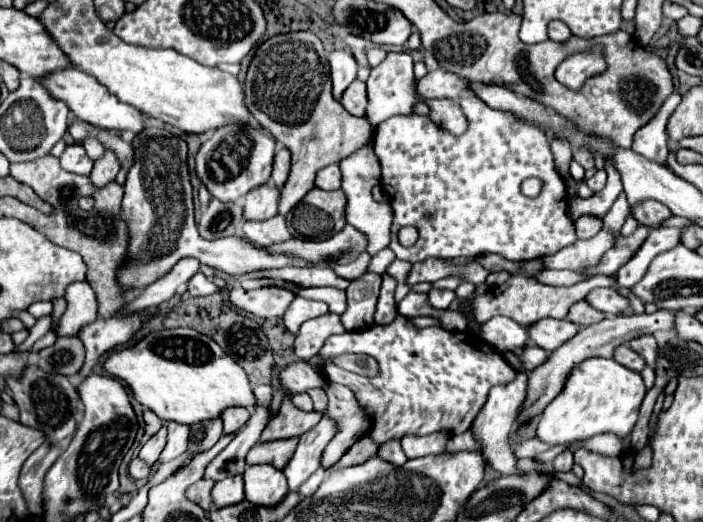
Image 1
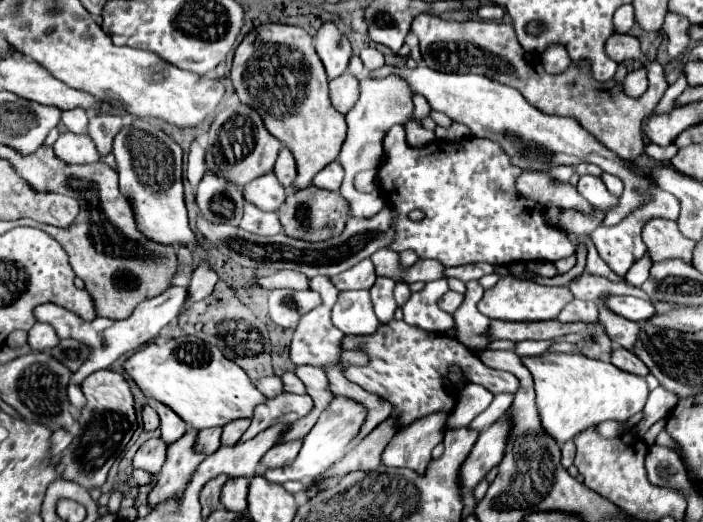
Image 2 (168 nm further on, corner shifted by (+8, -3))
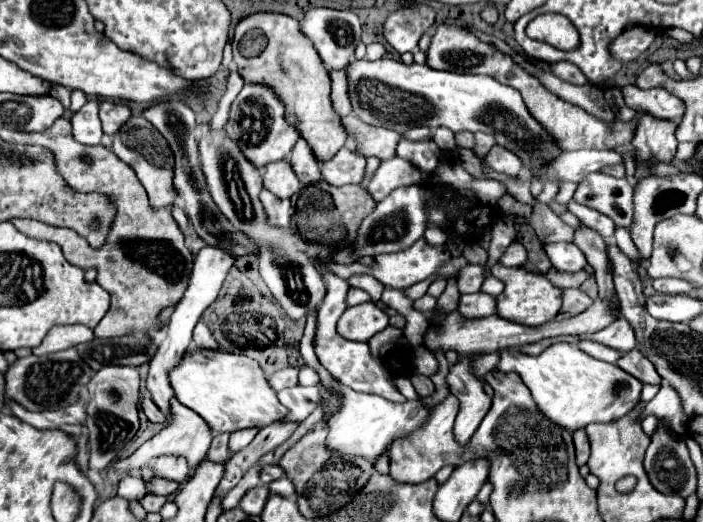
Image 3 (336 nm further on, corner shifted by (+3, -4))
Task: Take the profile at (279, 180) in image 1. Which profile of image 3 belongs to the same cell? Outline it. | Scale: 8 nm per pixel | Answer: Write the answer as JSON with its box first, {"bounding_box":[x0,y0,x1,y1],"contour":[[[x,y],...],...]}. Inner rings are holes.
{"bounding_box":[289,138,321,184],"contour":[[[299,138],[289,158],[301,184],[315,184],[321,180],[321,162],[315,158],[307,140]]]}

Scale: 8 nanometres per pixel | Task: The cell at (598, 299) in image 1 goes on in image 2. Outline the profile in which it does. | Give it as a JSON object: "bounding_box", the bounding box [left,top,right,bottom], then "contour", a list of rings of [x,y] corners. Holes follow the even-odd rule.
{"bounding_box":[604,297,656,321],"contour":[[[608,297],[608,299],[604,299],[604,305],[612,313],[626,317],[630,321],[642,321],[656,313],[650,301],[638,299],[638,297]]]}

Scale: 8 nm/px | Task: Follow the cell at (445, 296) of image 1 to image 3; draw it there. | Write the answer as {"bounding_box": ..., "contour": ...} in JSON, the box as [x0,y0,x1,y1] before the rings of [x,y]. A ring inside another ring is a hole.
{"bounding_box":[459,292,497,318],"contour":[[[485,292],[463,294],[461,302],[459,302],[459,312],[463,312],[463,316],[471,316],[471,318],[493,316],[493,314],[497,314],[495,296],[485,294]]]}

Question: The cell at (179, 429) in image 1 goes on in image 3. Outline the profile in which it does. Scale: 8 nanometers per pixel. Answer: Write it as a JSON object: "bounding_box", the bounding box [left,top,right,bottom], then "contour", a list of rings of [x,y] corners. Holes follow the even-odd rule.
{"bounding_box":[147,246,235,412],"contour":[[[203,246],[195,258],[195,266],[193,266],[193,274],[191,274],[191,282],[189,282],[189,288],[185,292],[185,296],[181,298],[181,302],[175,306],[173,314],[171,314],[171,322],[167,326],[167,336],[165,340],[159,344],[159,350],[157,354],[153,356],[151,360],[151,368],[149,368],[149,376],[147,376],[147,390],[151,392],[155,404],[159,406],[161,412],[167,412],[169,408],[169,400],[173,396],[173,388],[169,384],[169,372],[179,366],[179,362],[183,360],[185,352],[189,350],[191,346],[191,336],[193,336],[193,328],[195,324],[199,322],[203,310],[217,298],[219,290],[221,290],[221,284],[229,272],[229,268],[235,264],[235,258],[221,250],[221,248],[215,248],[215,246]]]}

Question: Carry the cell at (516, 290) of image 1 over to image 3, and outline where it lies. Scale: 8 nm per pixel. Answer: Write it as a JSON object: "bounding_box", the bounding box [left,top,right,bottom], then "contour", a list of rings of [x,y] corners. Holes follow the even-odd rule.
{"bounding_box":[491,262,561,326],"contour":[[[501,262],[493,264],[491,274],[505,284],[503,294],[497,296],[497,314],[499,316],[517,324],[525,324],[525,326],[541,326],[549,320],[555,320],[559,312],[559,304],[561,304],[561,292],[557,286],[549,282],[545,274],[535,272],[529,266],[507,268]]]}

